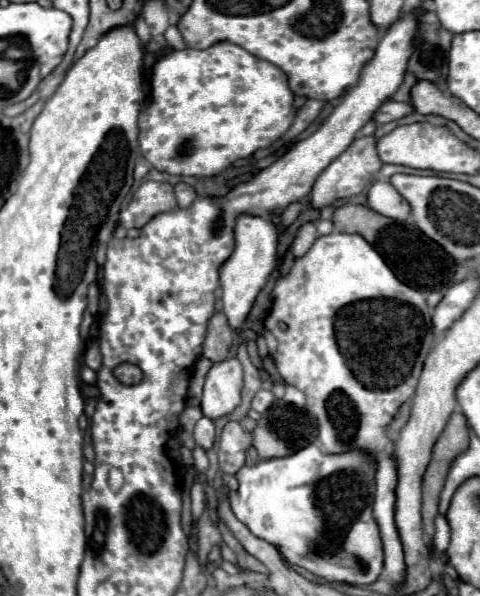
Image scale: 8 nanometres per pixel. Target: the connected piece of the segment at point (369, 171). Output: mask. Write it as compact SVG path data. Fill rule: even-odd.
M365 136L365 138L355 138L353 144L341 154L337 156L321 174L319 178L315 180L307 200L309 204L315 208L315 210L321 210L337 200L343 200L343 198L351 198L351 196L357 196L365 190L365 182L369 184L371 178L379 172L381 168L381 160L377 156L377 150L375 150L375 138L373 136Z

